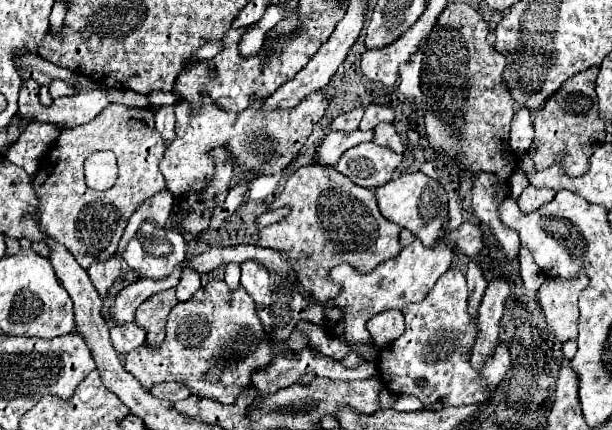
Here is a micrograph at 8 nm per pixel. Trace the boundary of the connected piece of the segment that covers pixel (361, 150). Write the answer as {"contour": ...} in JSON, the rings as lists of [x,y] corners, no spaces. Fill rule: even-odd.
{"contour":[[[365,142],[347,150],[333,168],[357,186],[379,188],[391,180],[401,160],[403,156],[395,154],[393,150],[375,142]]]}

